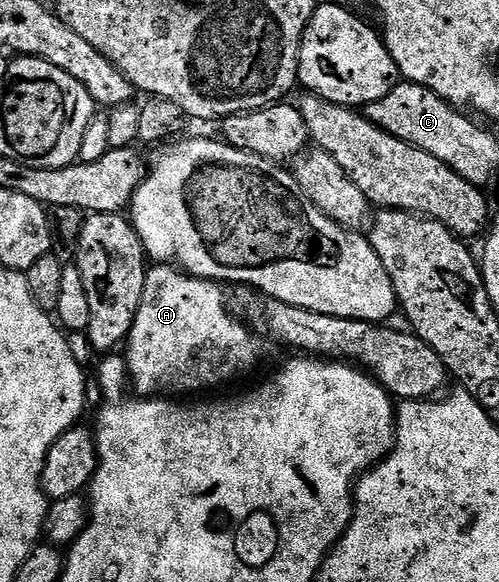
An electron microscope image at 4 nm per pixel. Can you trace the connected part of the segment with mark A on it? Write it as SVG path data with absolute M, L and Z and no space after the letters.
M172 265L153 268L148 271L140 308L126 340L128 377L137 396L196 397L199 391L212 391L259 365L265 340L233 314L219 282L200 279Z

